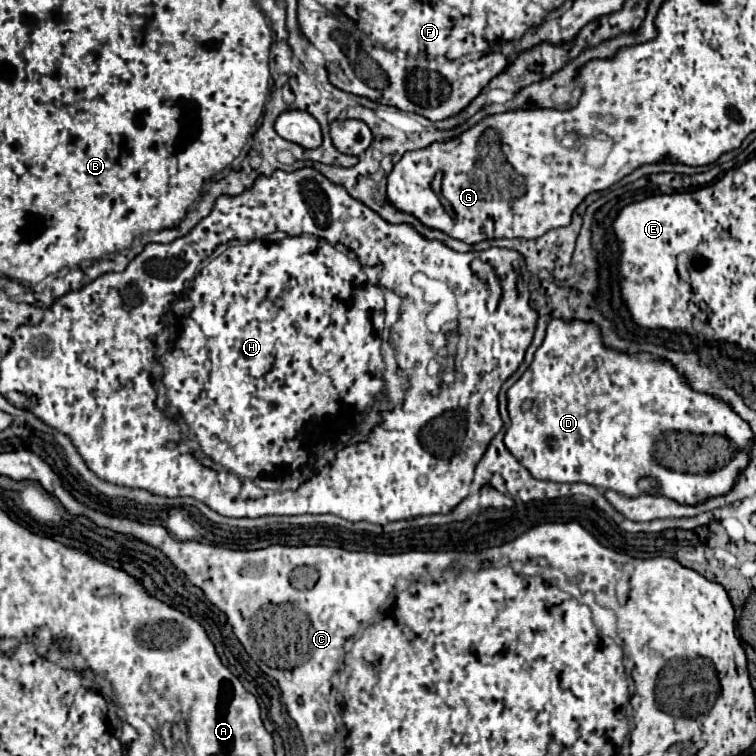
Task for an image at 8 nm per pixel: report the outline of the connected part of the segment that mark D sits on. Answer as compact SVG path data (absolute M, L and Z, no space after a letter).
M550 320L546 338L536 350L532 364L508 390L508 412L512 424L506 430L504 444L534 478L584 482L602 490L614 490L628 498L644 494L644 486L638 484L644 478L650 482L648 494L660 494L686 506L698 506L708 498L724 496L746 470L750 448L754 446L750 424L742 420L728 402L706 392L696 392L684 374L668 360L652 354L630 356L604 346L600 328L584 320Z

